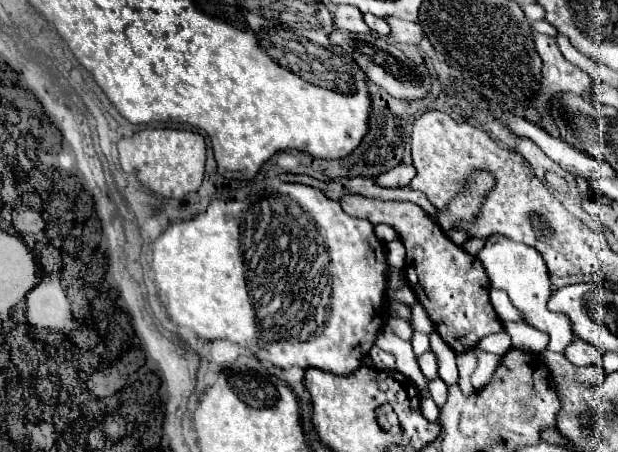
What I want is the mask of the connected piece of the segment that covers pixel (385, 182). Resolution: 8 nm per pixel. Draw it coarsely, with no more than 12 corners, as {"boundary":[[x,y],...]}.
{"boundary":[[397,165],[379,175],[381,187],[405,187],[415,177],[413,165]]}

